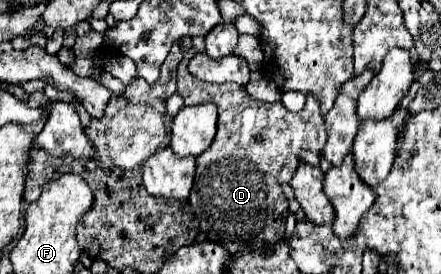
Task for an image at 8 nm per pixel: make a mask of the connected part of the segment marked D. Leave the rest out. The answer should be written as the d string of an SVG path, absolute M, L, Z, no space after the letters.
M188 50L178 64L178 94L184 98L186 104L204 104L212 102L218 106L218 130L214 138L214 146L196 158L196 178L190 192L190 206L194 216L200 220L200 232L208 236L208 240L218 242L228 252L240 256L244 250L260 252L264 246L270 248L280 242L284 234L284 222L288 216L288 200L282 194L282 170L288 168L288 174L294 174L296 166L302 164L298 156L302 150L320 152L326 142L324 118L320 114L320 102L312 94L306 96L306 104L300 112L290 112L284 108L282 102L262 102L254 100L244 86L234 86L234 82L224 82L222 86L212 82L202 82L188 74L188 60L194 56L194 50Z

